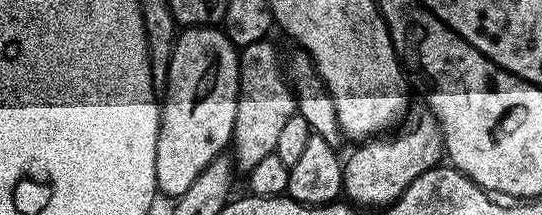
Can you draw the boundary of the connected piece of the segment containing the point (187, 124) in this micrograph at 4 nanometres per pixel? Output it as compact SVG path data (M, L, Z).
M215 26L190 27L179 32L176 48L168 70L168 86L163 88L160 103L160 128L154 157L156 190L164 195L179 197L186 193L198 175L216 157L225 154L232 141L234 113L238 109L238 85L240 84L240 56L223 30Z

